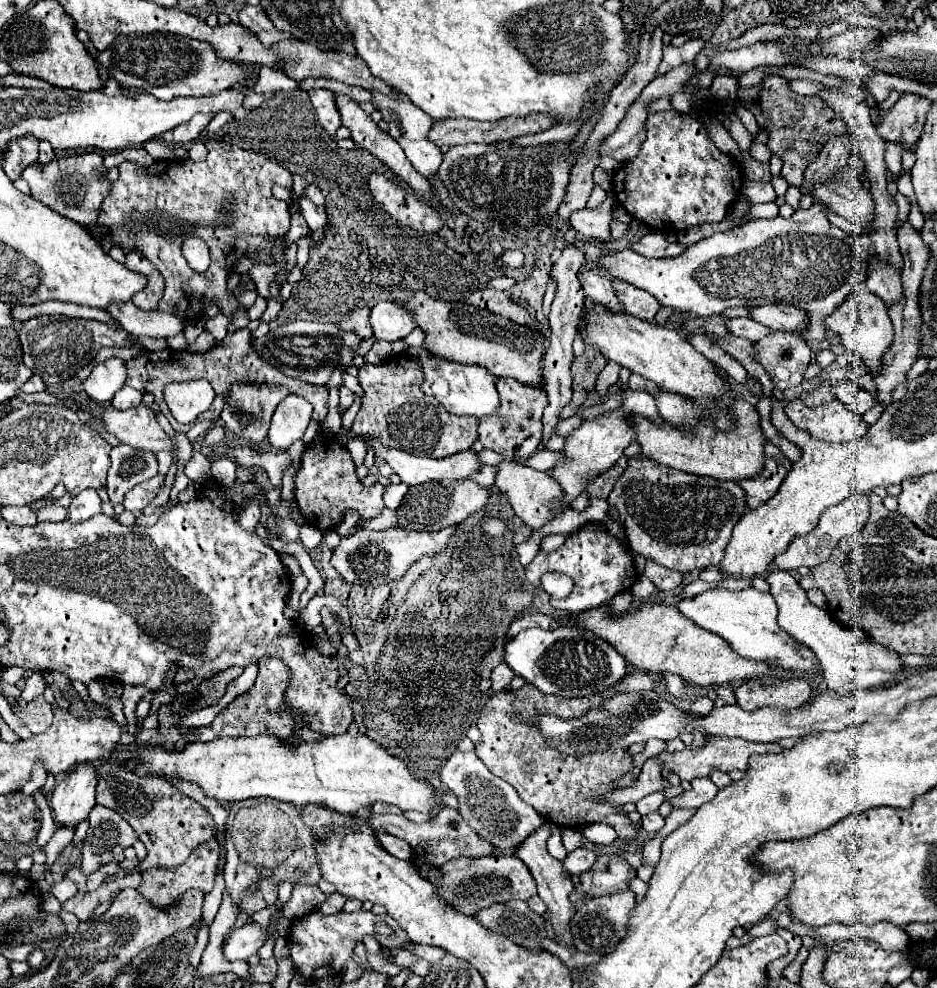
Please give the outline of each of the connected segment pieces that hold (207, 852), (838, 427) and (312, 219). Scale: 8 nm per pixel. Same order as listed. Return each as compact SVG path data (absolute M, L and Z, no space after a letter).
M211 839L209 843L201 843L199 847L195 847L195 851L191 851L187 861L175 869L163 869L163 867L155 869L153 867L153 869L143 871L141 873L143 883L137 887L137 893L143 895L149 903L153 903L153 907L173 907L179 901L179 897L187 893L189 889L199 889L203 891L203 895L207 895L213 889L217 861L219 861L219 845L215 839Z
M789 401L785 407L787 417L799 427L811 433L815 439L829 443L845 443L867 433L867 423L851 413L843 403L831 401L823 407L809 409L801 401Z
M301 197L301 201L299 201L299 213L303 215L303 219L305 219L305 223L309 225L311 231L317 231L317 229L321 229L327 223L325 209L315 205L315 203L311 203L307 197Z

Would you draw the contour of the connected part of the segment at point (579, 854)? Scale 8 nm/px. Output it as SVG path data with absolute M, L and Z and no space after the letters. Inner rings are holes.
M579 847L575 851L571 851L565 861L563 861L563 867L569 875L579 875L583 871L589 871L593 867L593 863L597 861L599 853L595 849L587 849L587 847Z

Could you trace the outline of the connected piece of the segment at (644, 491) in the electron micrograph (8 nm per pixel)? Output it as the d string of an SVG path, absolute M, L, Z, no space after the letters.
M629 459L629 467L617 479L609 495L609 505L615 505L617 511L621 513L621 519L625 521L629 547L637 555L643 555L645 559L651 559L667 569L677 569L681 573L693 569L701 571L711 565L717 567L719 561L723 559L725 545L729 543L731 529L747 511L745 491L737 483L675 471L671 467L657 465L651 459Z

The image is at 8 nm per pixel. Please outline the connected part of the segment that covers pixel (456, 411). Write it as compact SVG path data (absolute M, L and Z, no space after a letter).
M423 347L413 349L409 353L419 363L421 371L423 371L421 391L425 395L435 397L449 413L453 413L453 415L483 417L483 415L491 415L491 413L495 413L499 409L499 395L497 395L497 389L495 389L497 377L491 375L483 365L445 361L441 357L433 357Z

